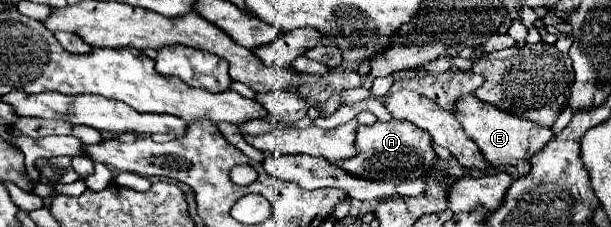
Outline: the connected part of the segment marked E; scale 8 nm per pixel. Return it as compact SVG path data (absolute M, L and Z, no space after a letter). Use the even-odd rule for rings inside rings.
M473 94L461 96L461 100L457 100L457 104L453 106L453 116L459 124L463 124L465 134L479 146L485 160L495 170L509 172L509 176L513 178L527 176L531 168L529 158L537 154L541 148L545 148L545 144L553 138L551 128L527 122L527 120L519 120L517 116L511 116L487 102L477 100Z

